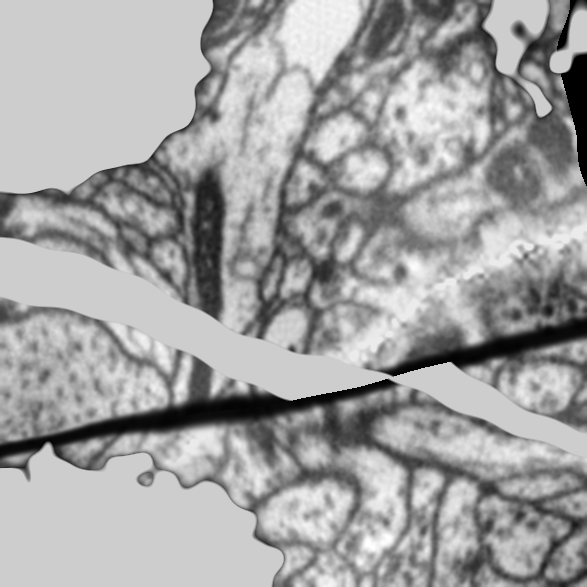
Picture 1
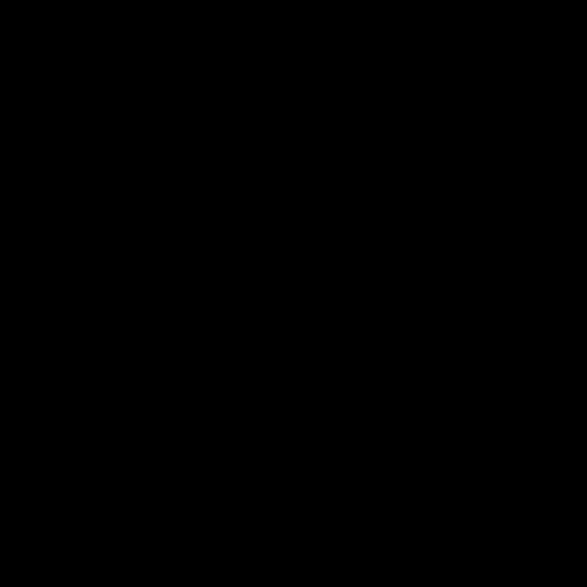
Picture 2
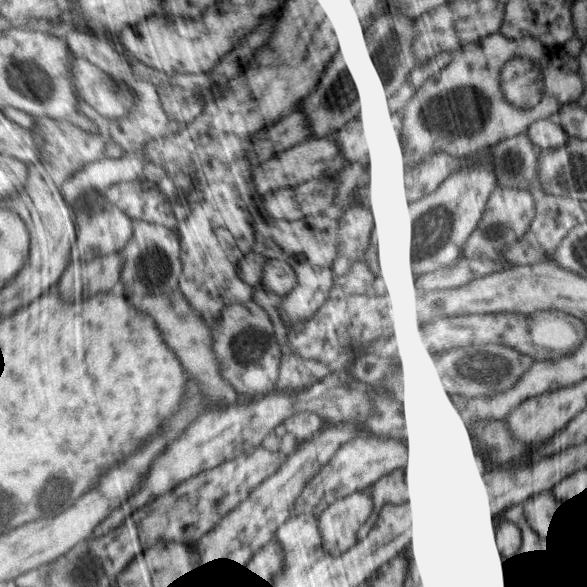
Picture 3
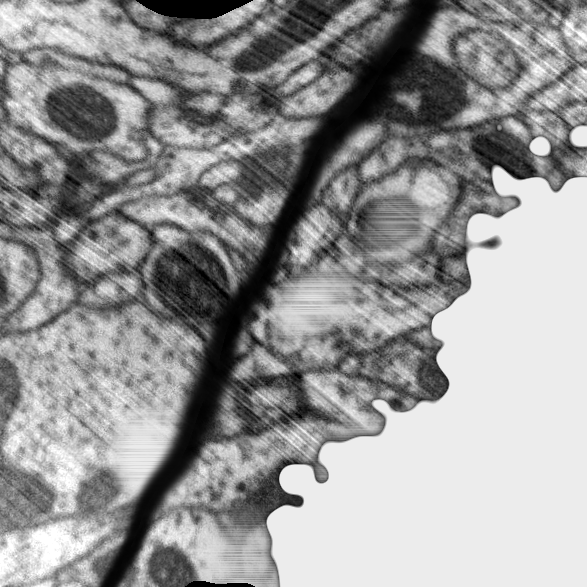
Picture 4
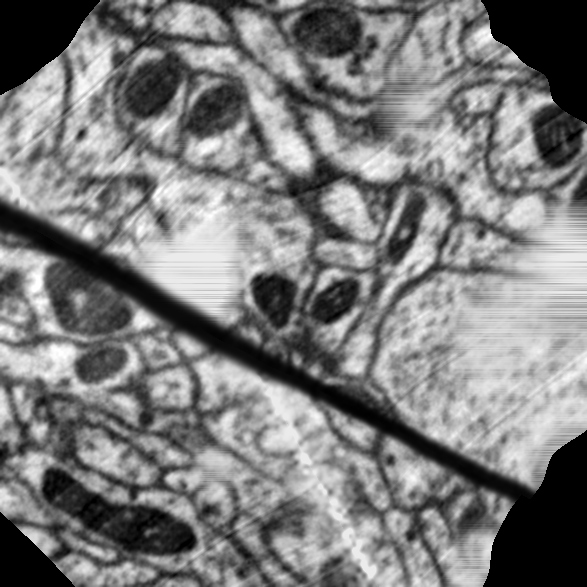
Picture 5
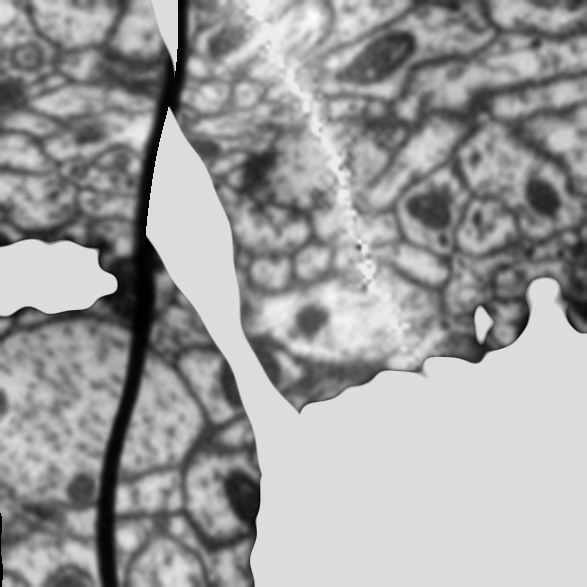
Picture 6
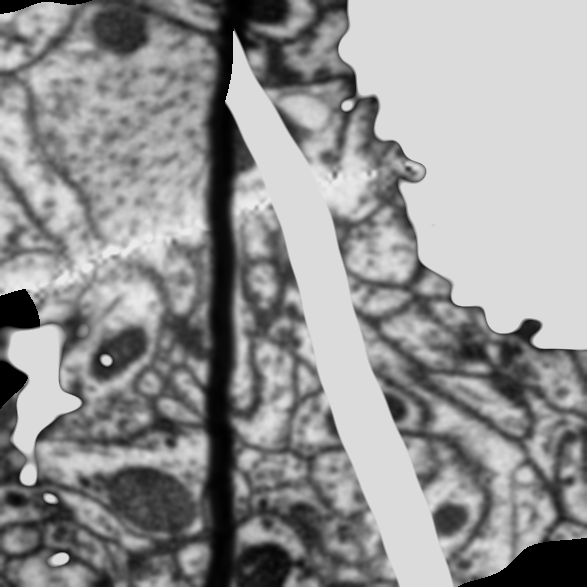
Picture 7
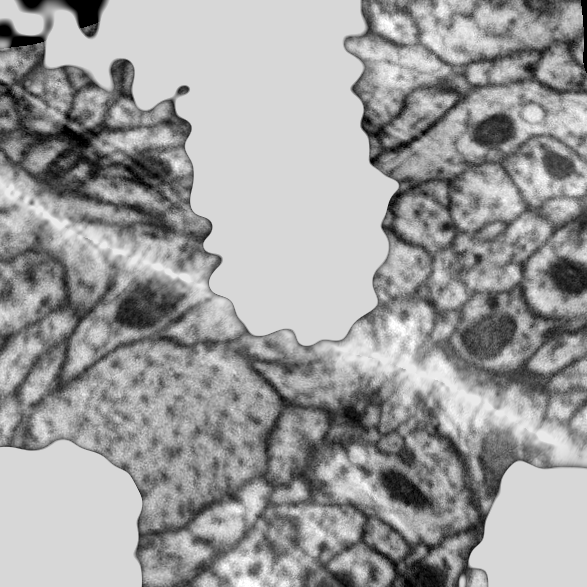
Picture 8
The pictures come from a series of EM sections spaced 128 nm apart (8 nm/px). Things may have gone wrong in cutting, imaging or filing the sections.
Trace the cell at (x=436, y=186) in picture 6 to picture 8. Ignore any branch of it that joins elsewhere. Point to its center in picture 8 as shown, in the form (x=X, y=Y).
(x=423, y=221)

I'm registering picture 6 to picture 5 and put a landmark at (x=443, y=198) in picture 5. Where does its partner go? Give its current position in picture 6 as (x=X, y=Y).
(x=216, y=512)

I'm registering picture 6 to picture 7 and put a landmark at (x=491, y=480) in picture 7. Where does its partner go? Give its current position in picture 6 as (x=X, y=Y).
(x=532, y=157)

